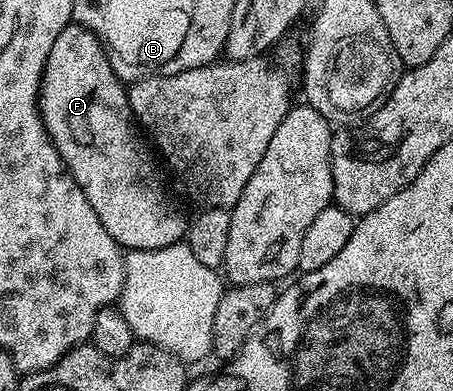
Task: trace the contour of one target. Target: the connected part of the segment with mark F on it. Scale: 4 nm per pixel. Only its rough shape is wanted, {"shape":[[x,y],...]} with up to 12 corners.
{"shape":[[88,27],[61,29],[39,115],[109,237],[186,236]]}

